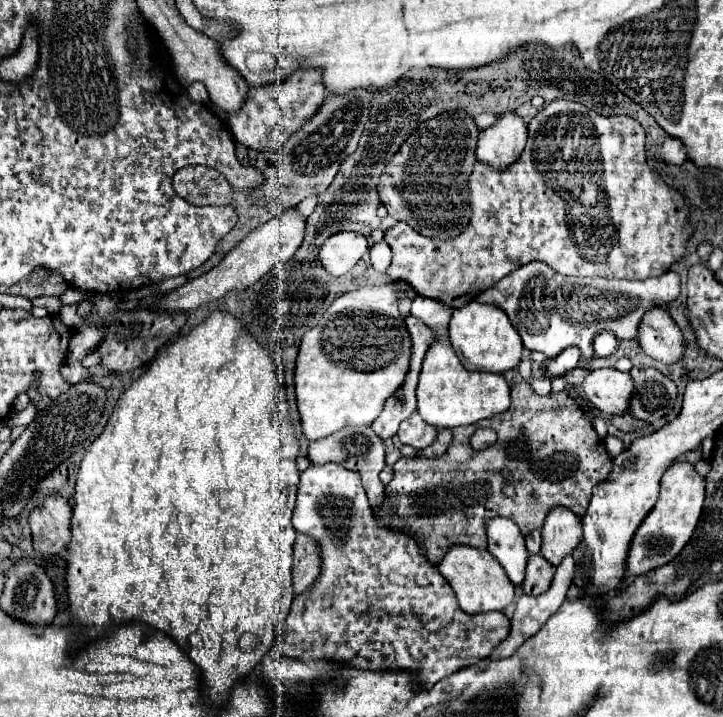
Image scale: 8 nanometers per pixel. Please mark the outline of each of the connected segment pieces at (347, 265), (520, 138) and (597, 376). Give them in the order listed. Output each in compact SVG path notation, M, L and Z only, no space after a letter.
M338 232L320 250L320 262L332 276L346 274L368 250L368 240L360 232Z
M504 112L490 128L480 130L476 156L480 162L502 170L520 158L526 140L526 122L516 112Z
M616 368L590 370L582 382L588 402L602 414L622 414L628 410L632 380L630 374Z

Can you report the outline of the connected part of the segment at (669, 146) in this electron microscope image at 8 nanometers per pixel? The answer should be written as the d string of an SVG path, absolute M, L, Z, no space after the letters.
M668 136L662 146L662 160L668 164L682 164L688 160L688 152L682 140Z

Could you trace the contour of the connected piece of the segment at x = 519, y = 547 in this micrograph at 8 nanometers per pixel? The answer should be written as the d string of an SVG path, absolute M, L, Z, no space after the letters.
M490 518L486 520L486 534L488 552L502 564L514 584L522 584L528 552L518 526L508 518Z

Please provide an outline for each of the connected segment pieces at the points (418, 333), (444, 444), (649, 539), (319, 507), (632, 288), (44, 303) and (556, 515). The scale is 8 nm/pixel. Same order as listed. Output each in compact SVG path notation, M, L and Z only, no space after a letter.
M412 316L406 318L406 324L408 324L408 328L410 328L414 352L424 352L424 350L430 346L430 342L432 342L432 332L430 332L420 320L416 320L416 318L412 318Z
M442 428L442 432L438 434L436 444L426 448L426 450L422 450L420 454L428 456L428 458L436 458L436 456L442 456L450 448L450 444L452 444L452 430L450 428Z
M688 462L672 464L666 476L662 476L662 492L658 504L642 520L630 542L626 572L632 576L640 576L674 560L680 554L680 550L688 544L702 514L702 506L704 506L704 478L698 476L694 472L694 466Z
M336 462L308 466L300 474L292 524L298 532L320 542L322 572L318 580L314 580L314 584L292 602L286 618L288 632L286 636L276 636L272 646L272 652L278 652L280 658L274 660L266 654L262 660L260 676L272 684L280 696L292 696L292 690L298 684L298 680L294 680L298 678L298 670L288 668L288 658L314 658L318 668L322 668L326 660L338 658L346 658L352 664L358 664L358 668L368 670L410 668L420 672L422 686L434 686L438 680L456 672L456 668L464 668L464 664L474 664L474 660L486 658L502 640L508 638L510 620L504 612L466 614L458 608L450 584L446 584L434 564L424 560L418 544L410 536L400 536L400 532L396 534L374 524L358 472Z
M530 262L530 264L510 272L508 276L504 276L498 284L494 284L494 288L480 292L476 296L476 300L502 308L508 314L512 326L518 330L518 334L524 342L524 348L538 350L538 352L546 354L548 358L554 358L568 346L578 346L582 352L582 360L590 362L594 356L592 342L594 342L596 334L612 332L618 340L636 338L636 328L638 328L640 318L646 312L646 308L650 308L654 304L658 304L658 306L666 304L666 302L674 300L678 294L680 294L680 276L676 272L666 272L660 278L650 278L644 282L642 280L608 280L608 278L574 278L574 276L556 274L544 262Z
M52 296L52 298L36 298L32 300L33 307L42 307L46 308L50 314L56 314L60 310L60 304L58 304L58 298Z
M552 508L542 526L542 556L558 566L582 540L580 518L568 508Z

